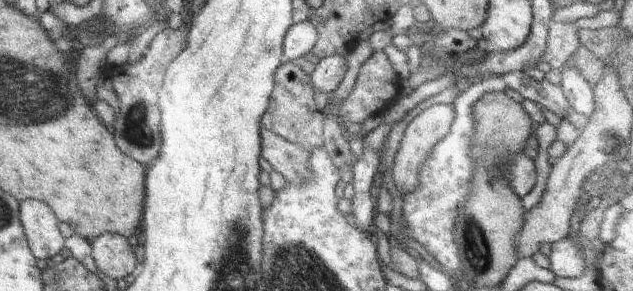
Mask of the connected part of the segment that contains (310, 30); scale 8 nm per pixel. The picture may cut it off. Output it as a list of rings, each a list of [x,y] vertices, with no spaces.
[[[308,21],[292,24],[283,41],[283,58],[294,62],[307,55],[314,47],[318,34],[316,28]]]

